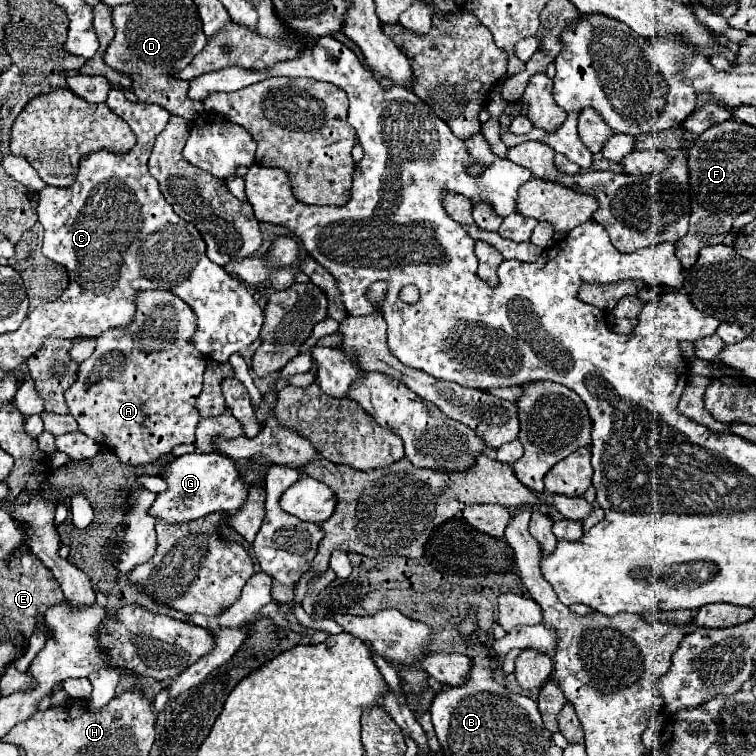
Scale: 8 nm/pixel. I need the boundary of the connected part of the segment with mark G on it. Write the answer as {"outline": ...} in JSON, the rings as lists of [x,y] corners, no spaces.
{"outline":[[[211,452],[211,454],[185,454],[171,460],[163,466],[161,478],[167,482],[167,490],[159,492],[155,502],[149,508],[149,516],[163,520],[165,524],[183,524],[197,518],[203,518],[211,512],[233,512],[247,500],[247,488],[243,480],[239,480],[239,472],[235,462],[227,456]]]}

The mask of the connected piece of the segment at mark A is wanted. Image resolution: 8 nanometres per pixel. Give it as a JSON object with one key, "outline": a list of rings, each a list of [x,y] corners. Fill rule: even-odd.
{"outline":[[[139,290],[135,294],[135,306],[137,306],[137,314],[135,314],[135,320],[129,322],[127,326],[121,326],[121,328],[109,328],[105,330],[99,338],[97,338],[97,348],[95,352],[79,366],[79,378],[77,382],[65,392],[65,398],[67,398],[67,406],[71,410],[71,416],[77,420],[79,424],[79,430],[85,432],[89,438],[93,438],[99,446],[105,446],[109,448],[123,464],[133,464],[133,466],[139,466],[139,464],[149,464],[149,462],[155,462],[157,458],[161,458],[163,454],[169,454],[173,446],[179,446],[179,444],[193,444],[195,442],[195,428],[199,424],[199,412],[195,410],[195,400],[201,392],[201,382],[203,382],[203,372],[205,372],[205,366],[207,366],[207,360],[195,350],[195,346],[189,344],[189,338],[191,334],[195,334],[195,314],[193,310],[181,300],[177,298],[175,294],[171,294],[169,290]]]}

